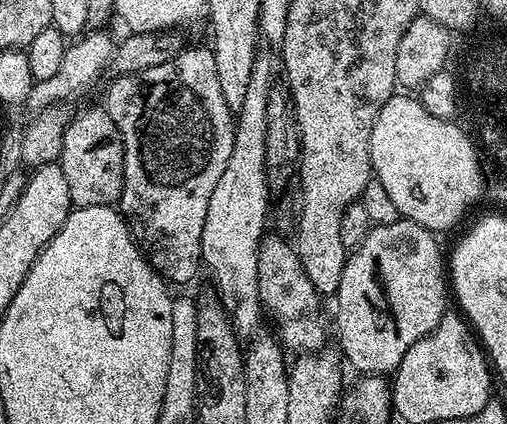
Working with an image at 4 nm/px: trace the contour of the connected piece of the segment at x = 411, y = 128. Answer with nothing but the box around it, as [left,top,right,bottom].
[369,94,484,234]

